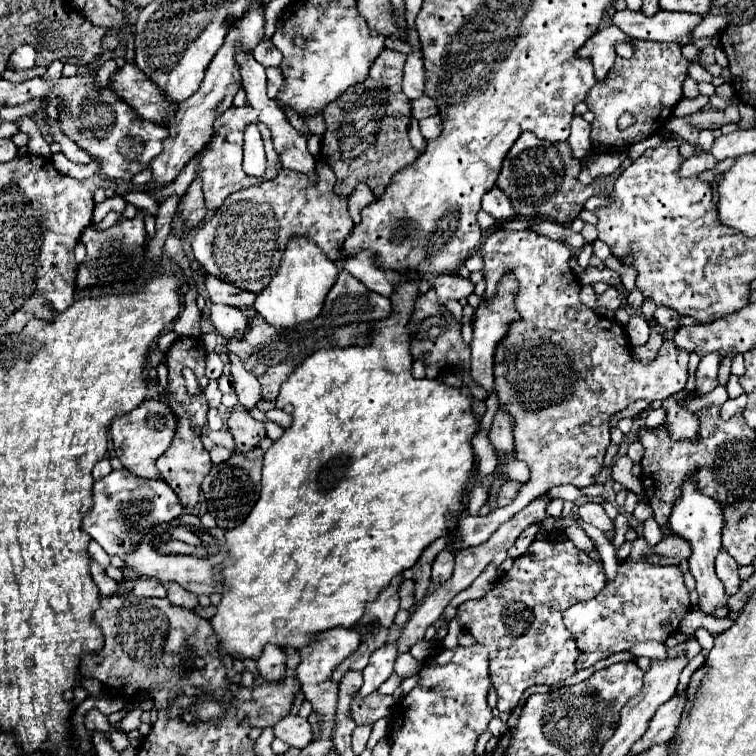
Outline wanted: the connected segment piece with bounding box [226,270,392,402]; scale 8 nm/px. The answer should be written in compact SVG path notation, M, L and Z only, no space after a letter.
M342 270L338 274L336 284L328 292L324 308L318 318L310 320L308 324L300 324L300 328L280 330L272 328L262 316L256 316L250 320L248 332L240 340L228 340L226 348L242 360L248 372L258 376L262 384L262 398L274 402L282 382L286 382L288 376L296 370L296 366L300 366L306 358L328 346L340 346L340 348L368 346L374 326L386 320L390 314L392 314L390 298L370 292L368 288L364 288L364 284L360 284L360 280Z

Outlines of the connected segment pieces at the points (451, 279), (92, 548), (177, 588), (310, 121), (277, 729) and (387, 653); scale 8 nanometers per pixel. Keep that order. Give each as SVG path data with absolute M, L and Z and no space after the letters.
M436 276L434 284L432 284L438 302L444 304L448 300L460 300L460 298L468 298L474 292L474 284L468 278L462 276Z
M94 540L89 543L88 553L90 558L92 558L92 560L96 560L100 566L104 566L104 568L106 568L106 566L110 564L110 556L108 556L108 554L102 550L102 546L100 546L98 542L94 542Z
M172 582L172 584L168 586L168 596L166 596L166 598L168 598L172 604L182 606L182 608L188 608L188 610L192 610L192 608L198 606L196 594L188 592L186 588L182 588L182 586L176 584L176 582Z
M322 112L316 116L302 116L302 120L304 120L304 124L306 124L306 128L314 134L314 136L322 136L324 132L326 132L326 122L324 122L324 116L322 116Z
M288 714L274 726L274 736L292 748L304 748L312 740L312 728L306 718Z
M386 642L384 646L380 646L378 650L372 652L368 666L362 670L364 684L360 688L360 694L364 694L364 696L372 694L374 690L380 688L380 684L384 680L390 678L390 674L394 672L396 656L398 656L398 650L396 650L394 642Z

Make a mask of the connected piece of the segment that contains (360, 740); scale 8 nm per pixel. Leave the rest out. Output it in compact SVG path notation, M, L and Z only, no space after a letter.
M362 724L354 730L352 734L352 748L356 754L360 754L364 748L366 748L366 742L370 738L370 732L372 732L372 726L370 724Z

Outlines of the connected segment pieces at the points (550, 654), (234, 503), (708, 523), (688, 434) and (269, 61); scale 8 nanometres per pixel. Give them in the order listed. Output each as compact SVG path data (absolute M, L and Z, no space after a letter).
M534 540L528 552L514 560L512 568L494 582L494 588L486 596L482 596L480 600L468 600L458 608L458 620L464 630L468 630L472 636L488 636L486 644L490 646L490 680L498 694L496 708L500 712L514 710L526 688L534 684L554 686L576 674L576 660L580 656L580 650L572 634L564 626L562 614L576 602L592 600L604 586L606 578L602 564L580 552L570 540Z
M258 446L248 452L234 452L230 460L226 460L224 464L212 466L210 474L204 478L202 492L206 498L206 506L208 506L208 512L216 518L220 528L224 530L234 528L234 524L240 524L240 520L244 520L244 516L248 516L248 512L256 504L260 494L262 456L264 452Z
M692 474L682 484L682 494L678 496L678 500L672 506L672 514L668 518L668 526L670 526L670 530L676 536L688 540L688 544L692 548L688 564L690 564L692 576L696 578L696 592L700 596L700 602L698 602L700 610L706 612L706 614L724 618L728 614L728 608L724 604L724 600L728 596L724 594L724 588L722 588L722 584L720 584L720 580L718 580L718 576L714 572L714 558L716 558L716 554L722 548L722 544L720 544L720 528L722 528L722 516L720 516L720 512L722 512L720 502L714 500L714 498L710 498L710 496L706 496L706 494L702 494L698 490L698 478L696 478L696 474Z
M690 392L684 394L672 394L662 402L662 410L666 410L666 418L664 418L664 428L670 436L670 440L680 442L680 440L696 440L698 438L698 428L700 428L700 418L696 412L688 410L684 404L686 400L696 398L698 394Z
M262 40L254 50L252 50L254 58L262 64L262 66L280 66L282 62L282 52L276 50L276 46L272 44L272 40Z

